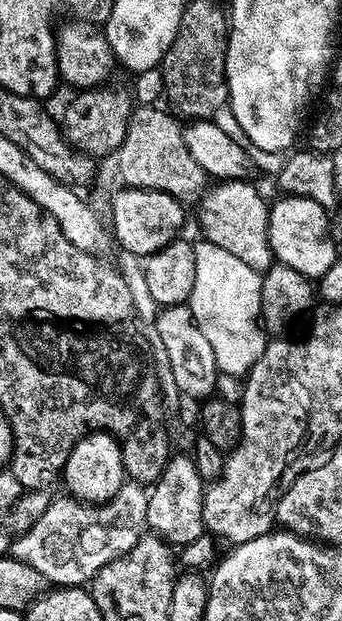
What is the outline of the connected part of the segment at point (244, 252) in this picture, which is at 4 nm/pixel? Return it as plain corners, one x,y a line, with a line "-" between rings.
225,180
208,187
198,201
198,208
202,235
209,242
221,246
221,250
229,250
229,254
234,254
255,272
262,274
271,267
275,259
268,241
270,205
250,181

